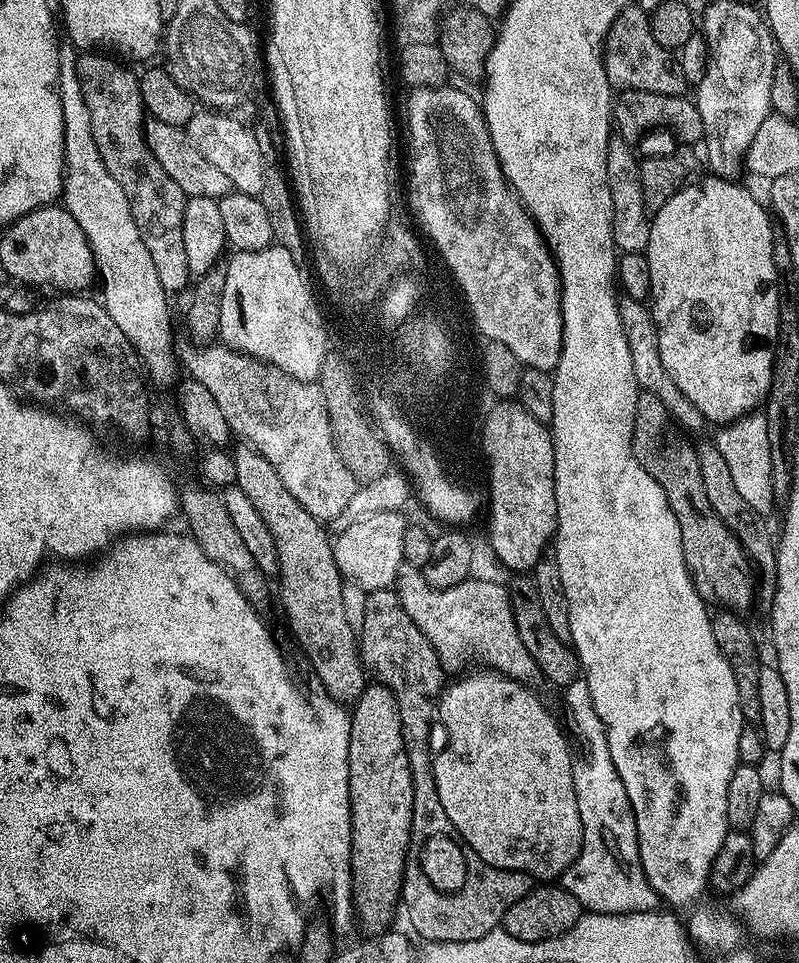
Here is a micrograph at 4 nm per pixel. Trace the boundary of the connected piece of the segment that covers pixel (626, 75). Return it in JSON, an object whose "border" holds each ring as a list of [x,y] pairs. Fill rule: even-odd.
{"border":[[[634,2],[618,14],[604,40],[604,65],[606,78],[613,89],[646,90],[650,94],[683,96],[689,82],[683,76],[679,59],[669,49],[658,46],[649,13]]]}

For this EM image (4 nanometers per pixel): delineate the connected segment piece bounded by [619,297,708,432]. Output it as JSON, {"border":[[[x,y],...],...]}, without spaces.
{"border":[[[623,297],[619,301],[619,317],[622,318],[623,330],[626,331],[627,342],[630,346],[630,356],[633,363],[635,380],[641,391],[654,394],[662,401],[663,406],[669,412],[669,417],[690,432],[700,432],[707,427],[704,415],[674,383],[674,378],[666,371],[662,363],[662,356],[658,347],[658,332],[653,320],[651,309],[639,300]]]}

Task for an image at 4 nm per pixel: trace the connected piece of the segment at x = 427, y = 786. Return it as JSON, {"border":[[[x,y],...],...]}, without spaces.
{"border":[[[383,588],[377,592],[368,593],[366,598],[366,614],[362,618],[362,630],[358,634],[358,643],[360,645],[360,659],[364,661],[365,669],[369,673],[372,672],[377,681],[381,684],[387,684],[396,695],[396,701],[400,707],[400,721],[404,724],[406,733],[406,743],[408,745],[408,757],[410,758],[410,766],[412,767],[412,781],[414,782],[414,814],[412,815],[412,845],[408,848],[408,865],[404,867],[404,882],[402,885],[402,908],[408,911],[408,920],[412,923],[412,928],[421,936],[424,942],[466,942],[474,938],[482,938],[482,934],[490,934],[496,928],[501,927],[504,923],[504,915],[506,910],[510,910],[510,906],[514,906],[514,902],[518,902],[522,898],[526,898],[526,894],[531,892],[534,887],[533,877],[527,876],[525,872],[511,872],[505,868],[495,868],[486,862],[482,862],[482,858],[478,858],[478,854],[474,854],[474,850],[460,837],[458,830],[454,830],[454,826],[450,822],[450,818],[446,816],[446,810],[442,808],[442,802],[438,796],[434,774],[432,773],[433,753],[428,753],[428,723],[434,720],[434,702],[439,701],[441,692],[446,687],[446,679],[444,680],[445,665],[441,664],[438,654],[434,650],[434,646],[430,646],[430,642],[426,638],[426,634],[422,634],[422,630],[418,630],[418,626],[414,626],[414,622],[410,620],[410,614],[406,614],[406,610],[402,608],[402,602],[396,597],[392,588]]]}

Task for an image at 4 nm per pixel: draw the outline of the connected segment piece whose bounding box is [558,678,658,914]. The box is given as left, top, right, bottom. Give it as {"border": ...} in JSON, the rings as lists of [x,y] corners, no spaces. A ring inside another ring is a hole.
{"border":[[[578,678],[573,684],[563,689],[564,704],[572,711],[572,724],[576,727],[576,736],[580,739],[580,744],[584,749],[578,752],[578,755],[572,762],[572,773],[574,774],[574,794],[578,798],[578,814],[582,822],[582,846],[578,858],[569,866],[563,874],[558,878],[559,887],[564,888],[570,894],[574,894],[574,898],[578,898],[581,909],[588,912],[601,912],[602,914],[622,914],[623,912],[650,912],[657,907],[658,897],[656,892],[650,886],[650,882],[646,878],[646,874],[642,870],[642,862],[640,861],[640,851],[638,850],[638,830],[636,829],[636,812],[630,806],[630,798],[626,786],[622,786],[622,778],[618,774],[618,770],[614,766],[614,762],[610,758],[610,746],[604,737],[604,721],[598,718],[598,714],[594,710],[594,698],[590,698],[590,686],[584,679]]]}

